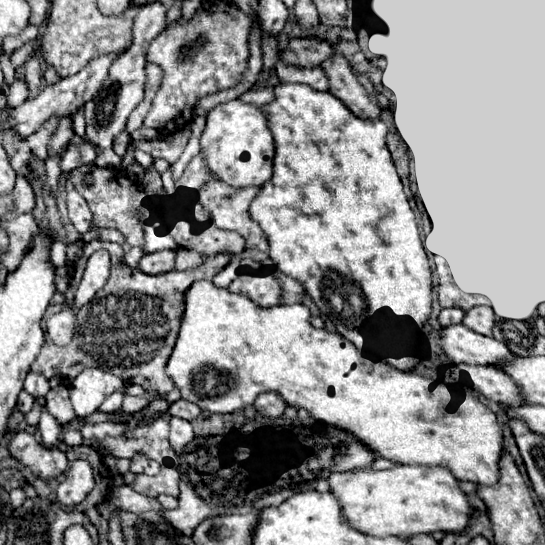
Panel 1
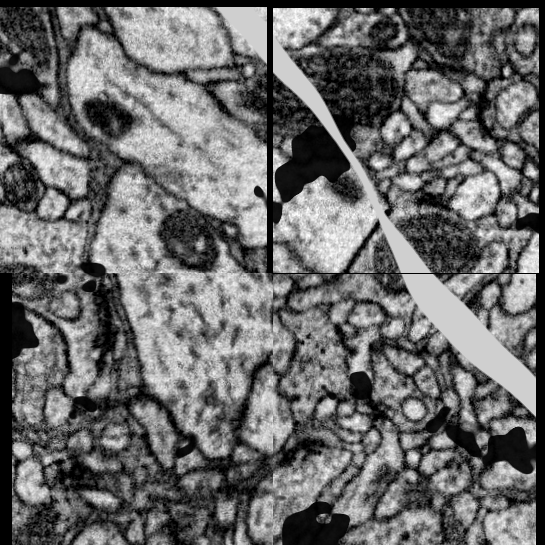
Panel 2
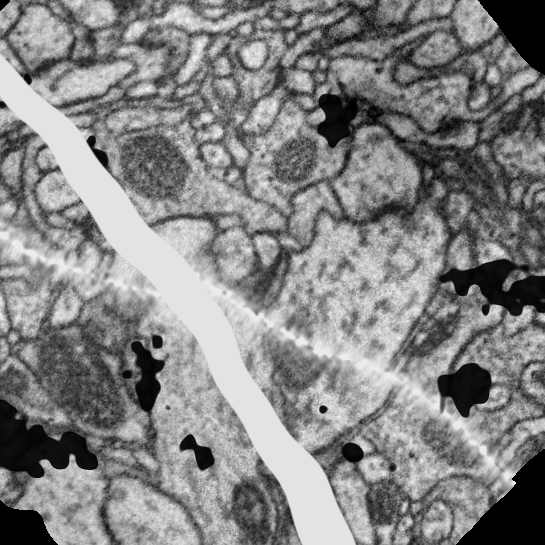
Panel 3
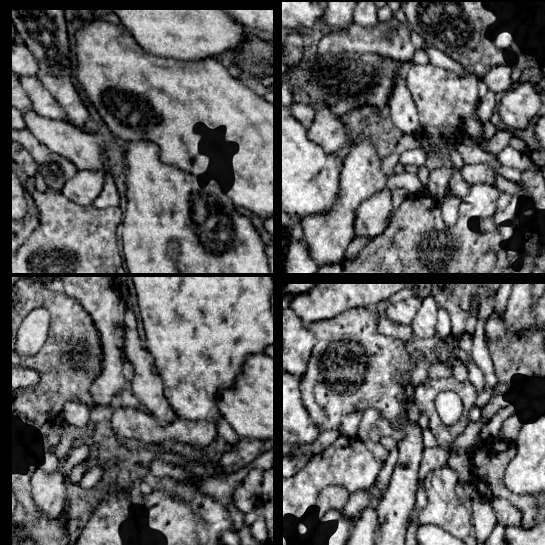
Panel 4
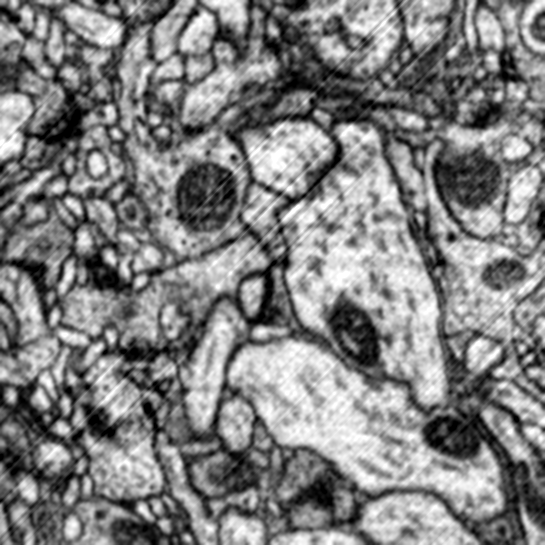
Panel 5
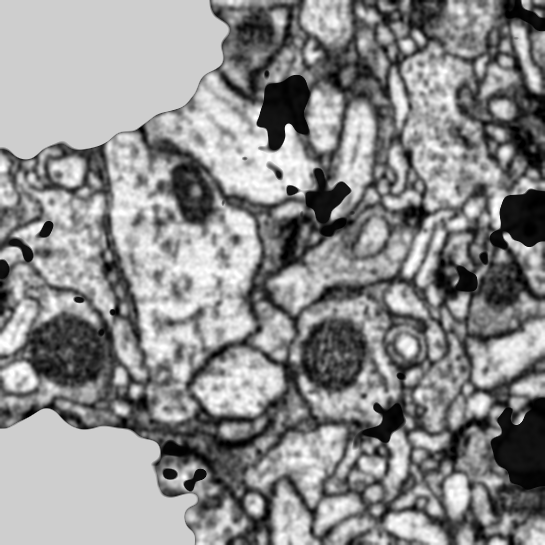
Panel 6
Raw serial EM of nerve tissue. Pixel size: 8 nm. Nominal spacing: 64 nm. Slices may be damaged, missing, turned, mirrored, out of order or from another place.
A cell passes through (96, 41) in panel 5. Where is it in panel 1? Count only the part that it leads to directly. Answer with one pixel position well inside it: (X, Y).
(1, 12)

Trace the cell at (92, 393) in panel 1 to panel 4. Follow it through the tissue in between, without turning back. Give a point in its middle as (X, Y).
(481, 203)

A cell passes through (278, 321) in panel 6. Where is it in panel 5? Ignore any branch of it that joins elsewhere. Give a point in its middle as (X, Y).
(258, 212)

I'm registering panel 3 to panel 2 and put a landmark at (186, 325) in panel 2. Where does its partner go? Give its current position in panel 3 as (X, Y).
(379, 294)

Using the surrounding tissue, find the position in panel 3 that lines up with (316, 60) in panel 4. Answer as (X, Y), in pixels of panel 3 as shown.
(86, 415)

